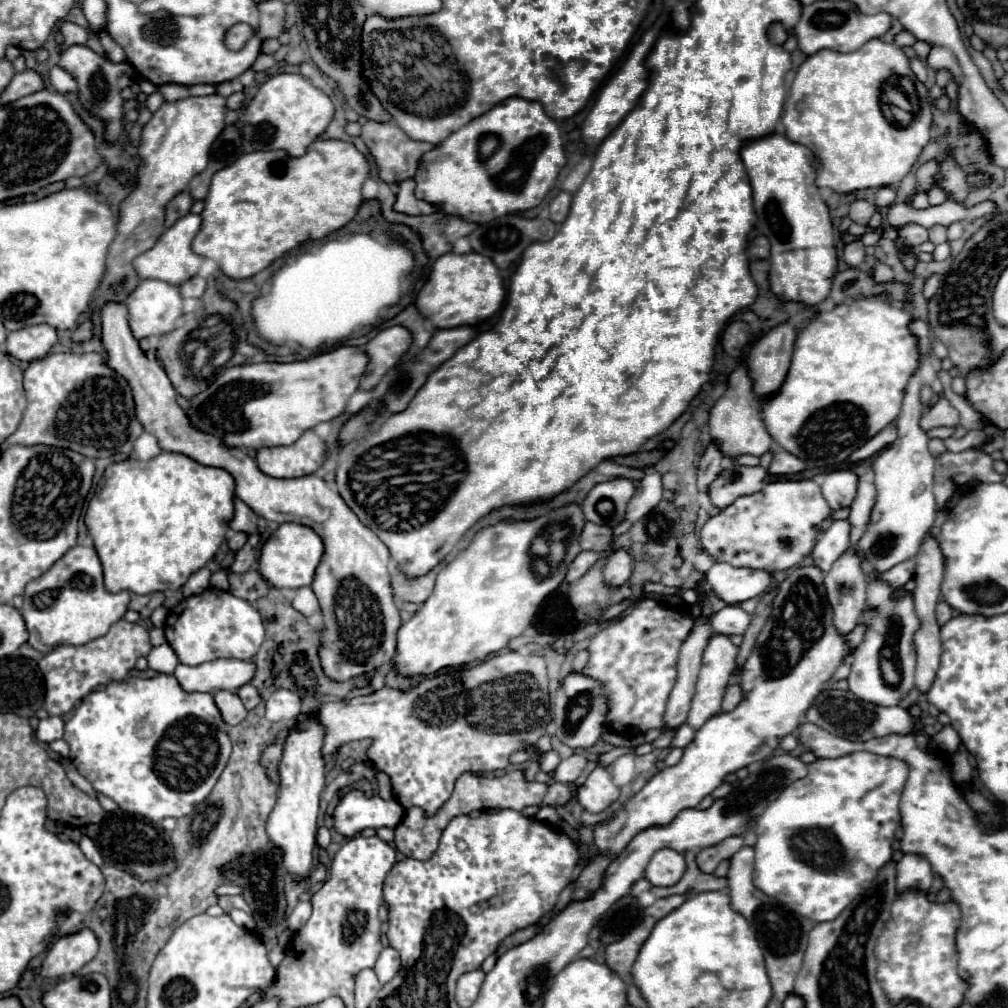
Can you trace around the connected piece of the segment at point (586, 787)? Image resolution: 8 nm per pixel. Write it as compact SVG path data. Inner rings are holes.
M598 766L590 772L586 782L578 788L578 802L588 812L602 812L620 796L618 786L614 786L608 770Z

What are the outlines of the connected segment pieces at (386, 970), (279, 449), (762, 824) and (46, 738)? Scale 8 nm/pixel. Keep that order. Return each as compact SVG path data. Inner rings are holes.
M386 946L374 966L374 972L376 972L378 980L382 984L386 984L388 980L392 980L392 976L396 976L398 970L400 970L400 954L392 946Z
M306 430L294 444L262 448L256 454L258 468L274 478L298 478L316 472L328 458L326 444L314 430Z
M852 752L834 760L818 758L808 764L808 774L784 788L756 818L756 864L754 884L764 894L788 904L800 916L816 922L834 920L872 880L876 872L892 858L892 840L900 822L898 802L908 778L908 764L892 756L872 752Z
M48 716L44 720L40 720L38 724L38 730L36 730L36 738L40 742L54 742L54 740L60 740L64 736L64 720L60 716Z

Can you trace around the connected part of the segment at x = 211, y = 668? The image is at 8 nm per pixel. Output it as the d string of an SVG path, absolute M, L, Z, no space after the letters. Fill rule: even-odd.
M218 658L202 662L198 666L178 664L174 676L180 680L180 686L186 692L208 692L216 694L220 688L238 690L248 684L256 674L254 660L234 660Z

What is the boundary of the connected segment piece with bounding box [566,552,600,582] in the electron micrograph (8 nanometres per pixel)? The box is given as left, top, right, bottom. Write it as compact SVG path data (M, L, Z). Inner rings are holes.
M580 552L580 554L576 556L576 560L568 566L566 582L574 582L574 580L582 578L582 576L596 564L598 558L600 558L598 552Z

